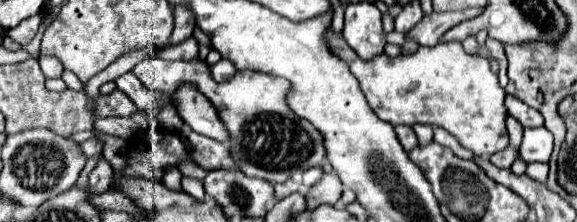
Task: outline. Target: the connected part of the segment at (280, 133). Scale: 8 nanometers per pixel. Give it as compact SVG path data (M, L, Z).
M193 61L193 83L207 83L207 99L217 107L219 115L223 115L231 131L231 157L235 155L235 163L245 175L269 183L283 183L291 179L291 171L307 171L325 159L321 131L307 119L295 115L287 105L291 93L287 79L247 69L237 71L231 81L217 83L205 61Z

